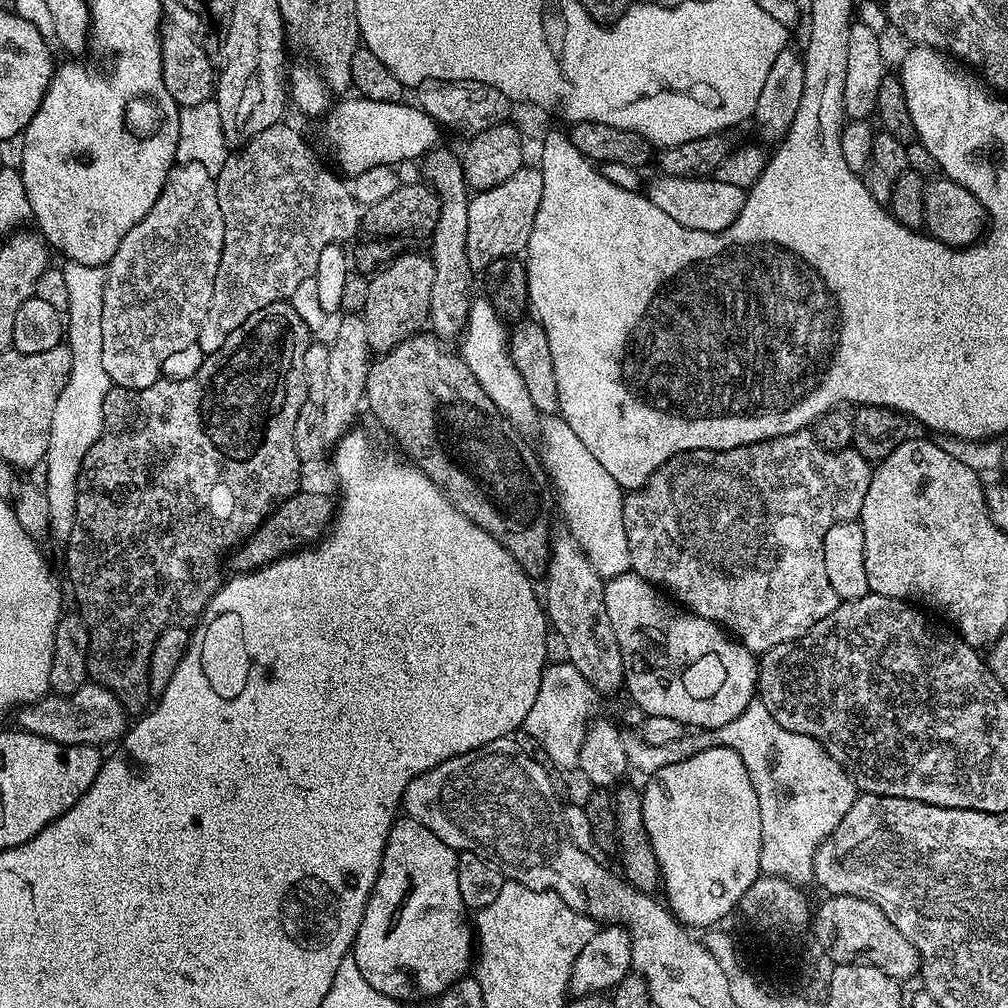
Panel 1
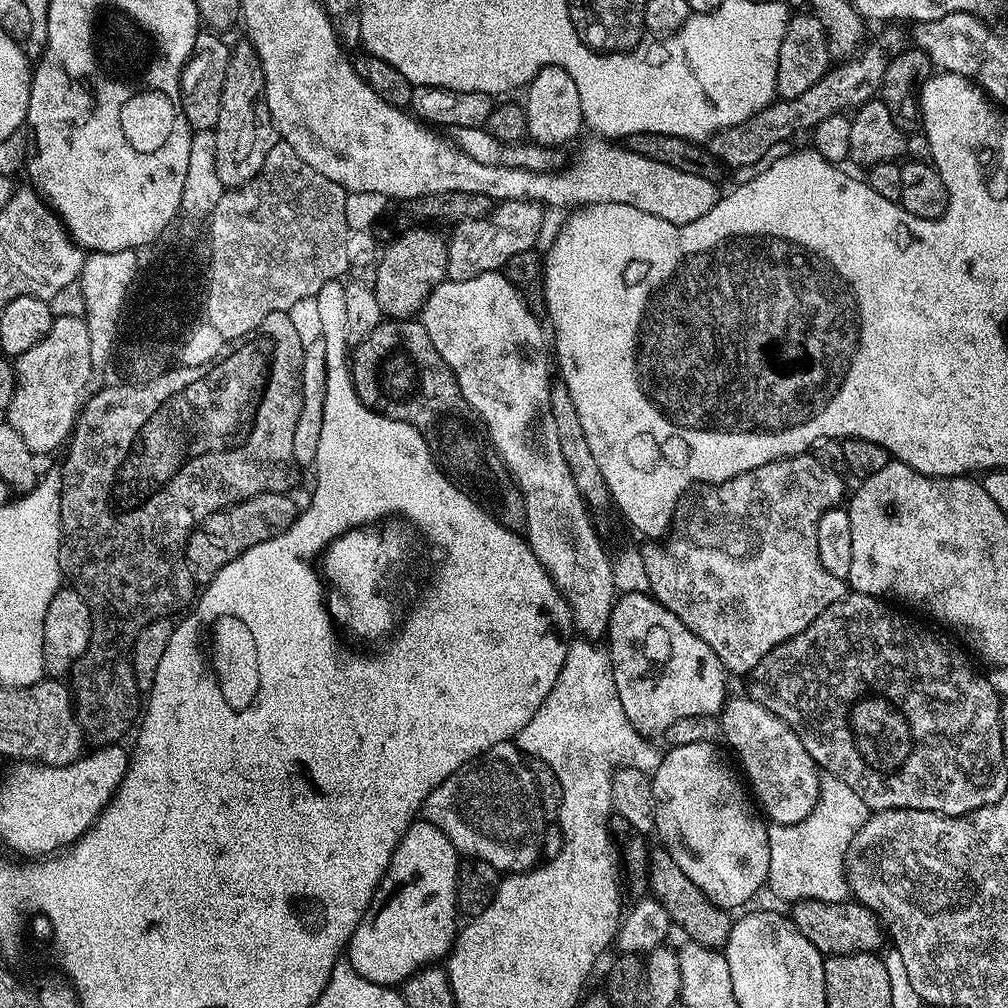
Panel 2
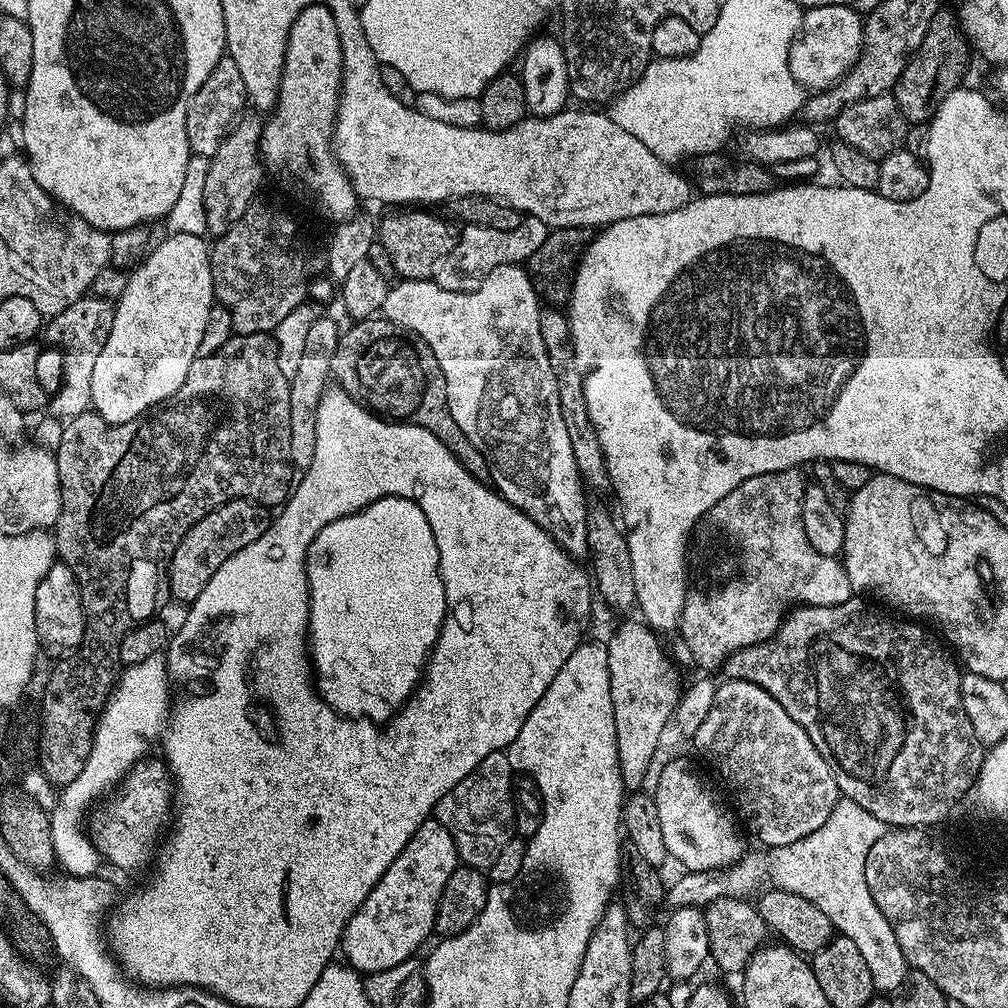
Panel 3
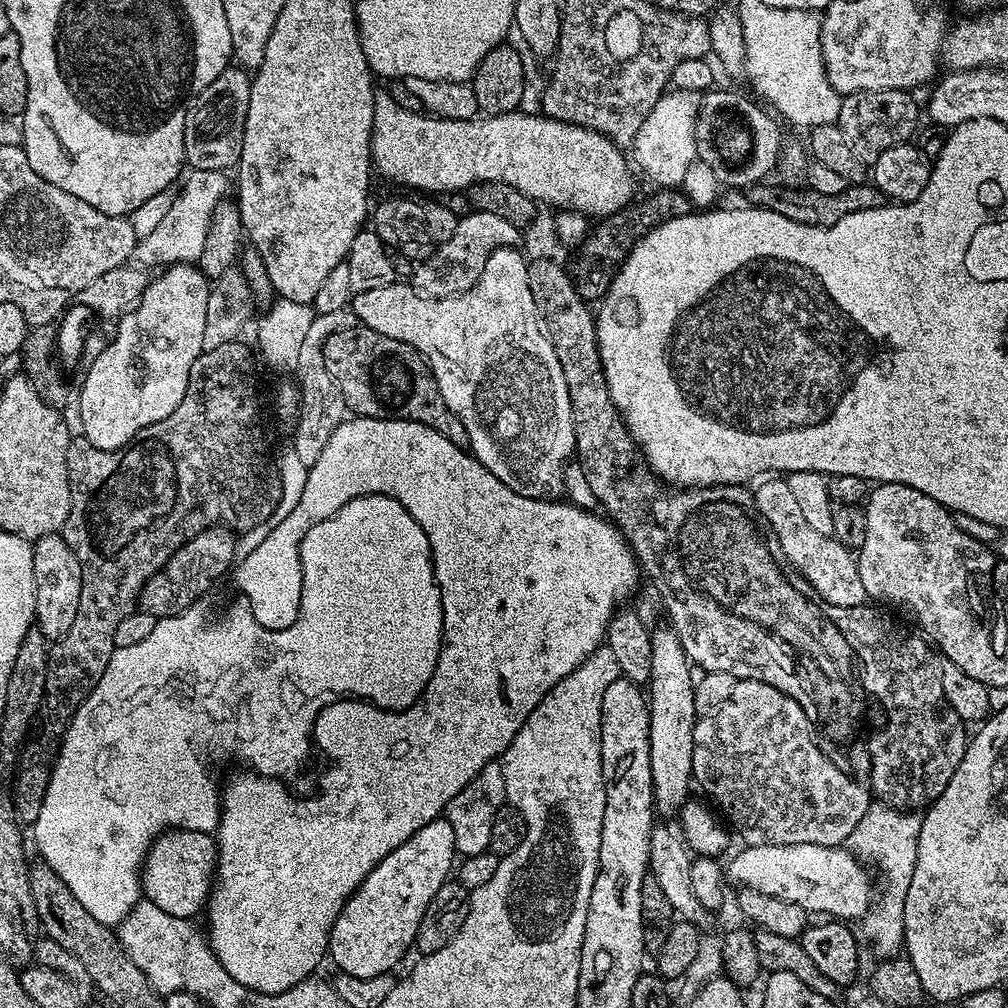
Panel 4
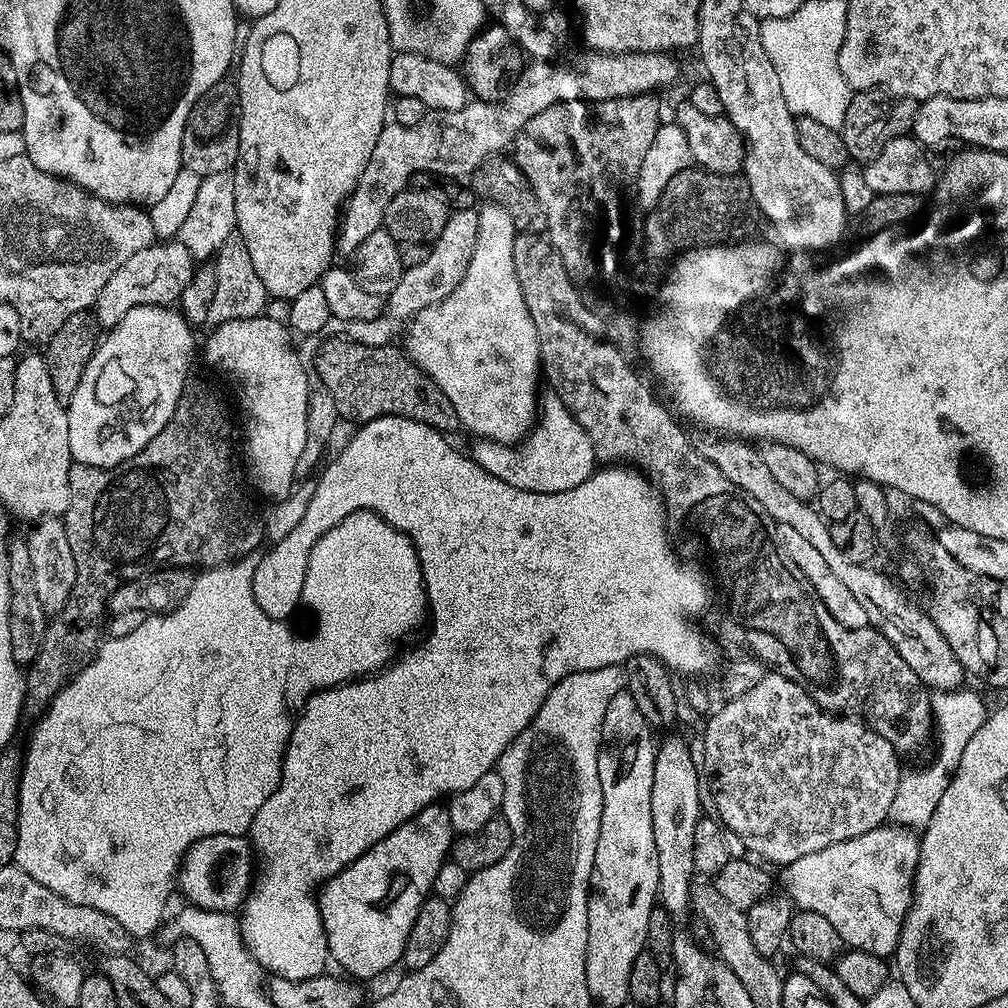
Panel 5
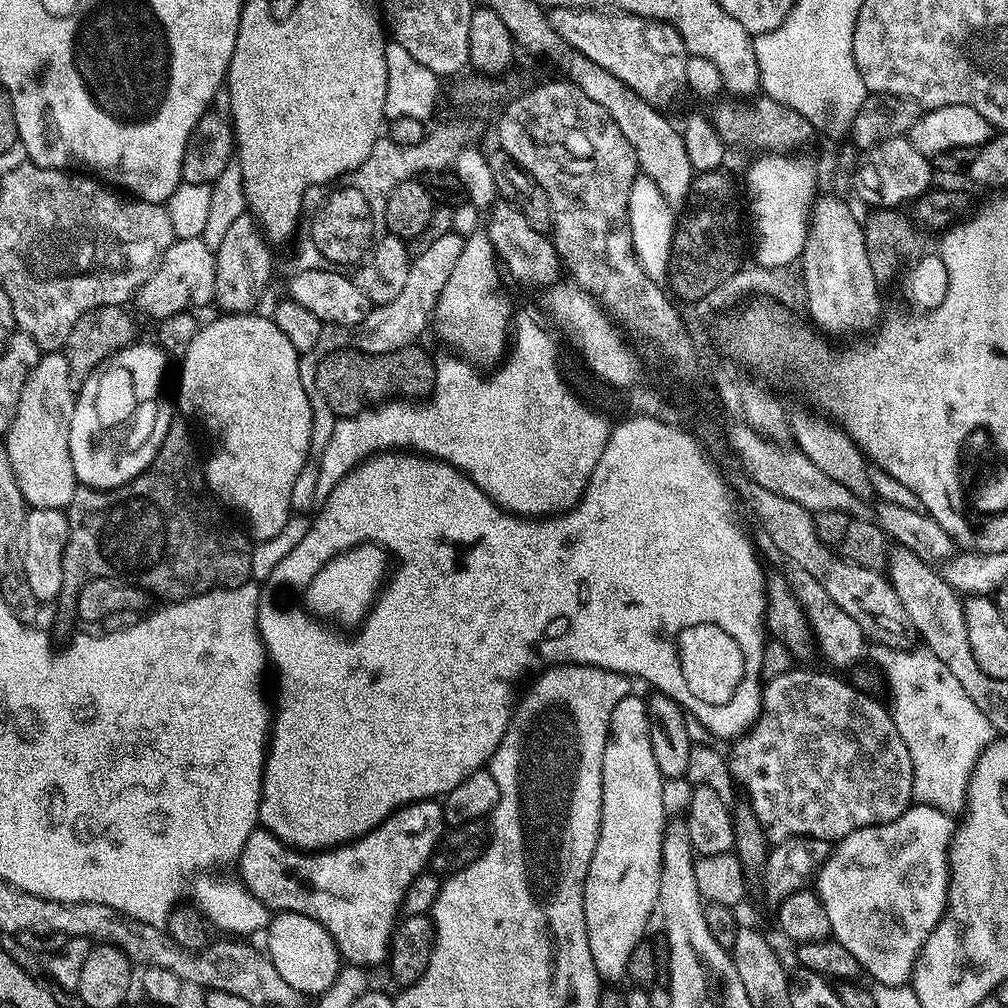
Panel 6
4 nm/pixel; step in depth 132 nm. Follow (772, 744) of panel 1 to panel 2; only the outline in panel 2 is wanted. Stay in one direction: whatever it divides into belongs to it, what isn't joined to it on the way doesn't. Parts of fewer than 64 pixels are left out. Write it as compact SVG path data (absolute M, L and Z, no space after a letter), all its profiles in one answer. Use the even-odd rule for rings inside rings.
M825 775L820 781L820 799L814 810L797 824L772 824L768 829L770 870L767 887L787 902L848 900L848 879L844 876L844 855L861 826L868 821L870 809L846 782Z

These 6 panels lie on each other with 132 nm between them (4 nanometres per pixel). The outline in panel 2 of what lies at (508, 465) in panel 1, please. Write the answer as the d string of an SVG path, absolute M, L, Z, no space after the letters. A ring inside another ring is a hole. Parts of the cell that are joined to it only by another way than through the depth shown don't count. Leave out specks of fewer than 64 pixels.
M419 319L381 320L364 340L351 349L350 359L353 386L364 405L391 420L401 420L414 426L422 434L429 455L440 471L461 492L471 496L502 526L523 529L522 494L500 457L474 423L472 407L465 402L450 366L434 349L430 334L426 333Z

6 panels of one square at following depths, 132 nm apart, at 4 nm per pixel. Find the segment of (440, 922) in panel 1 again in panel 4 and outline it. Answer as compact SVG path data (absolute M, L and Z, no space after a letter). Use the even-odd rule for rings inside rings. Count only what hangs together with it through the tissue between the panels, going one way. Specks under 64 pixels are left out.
M446 818L431 820L426 826L403 837L389 850L386 858L379 860L366 879L356 887L334 922L328 939L328 952L334 958L337 969L346 974L354 974L354 978L374 978L383 972L391 973L402 954L406 954L408 948L415 945L418 922L422 922L422 914L426 914L426 906L430 906L430 898L438 894L442 885L449 883L457 856L454 830L450 830L450 822Z

